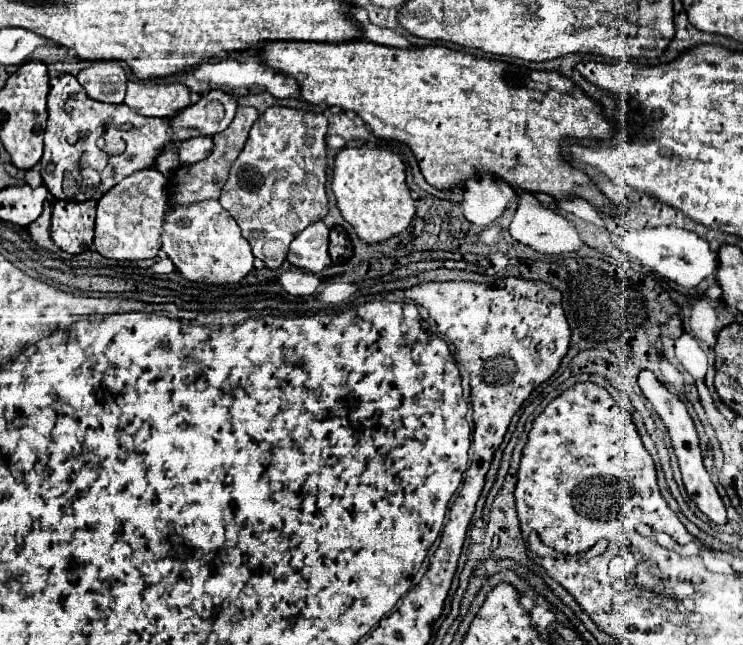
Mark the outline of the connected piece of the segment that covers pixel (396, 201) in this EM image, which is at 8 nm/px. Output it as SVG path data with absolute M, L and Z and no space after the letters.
M345 146L335 156L333 192L343 218L363 242L375 244L401 234L415 216L415 200L405 182L405 162L399 154L379 148Z

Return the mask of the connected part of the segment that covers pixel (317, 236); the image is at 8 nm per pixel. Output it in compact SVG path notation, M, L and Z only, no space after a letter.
M323 222L311 224L301 236L297 236L297 240L293 240L287 260L305 272L321 272L331 264L327 248L329 228Z

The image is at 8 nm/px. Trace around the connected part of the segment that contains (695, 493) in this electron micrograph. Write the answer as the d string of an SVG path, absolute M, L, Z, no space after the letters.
M643 370L639 374L639 388L641 392L645 394L645 398L653 404L655 412L659 414L659 418L663 420L669 436L671 436L671 446L675 450L675 456L679 460L679 468L681 468L681 478L683 478L683 484L685 484L685 490L689 494L689 498L697 504L697 508L715 524L725 524L727 522L727 514L725 514L725 506L723 506L723 500L715 488L715 484L711 482L705 466L703 466L703 456L701 456L701 448L699 448L699 438L697 438L697 432L695 432L695 424L687 412L687 406L673 394L669 392L657 378L653 372L649 370Z

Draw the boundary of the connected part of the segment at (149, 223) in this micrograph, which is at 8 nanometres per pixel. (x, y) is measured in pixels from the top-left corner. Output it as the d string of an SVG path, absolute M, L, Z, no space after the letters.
M139 170L123 178L97 202L95 250L113 260L155 258L161 248L161 228L167 210L167 178L157 170Z

